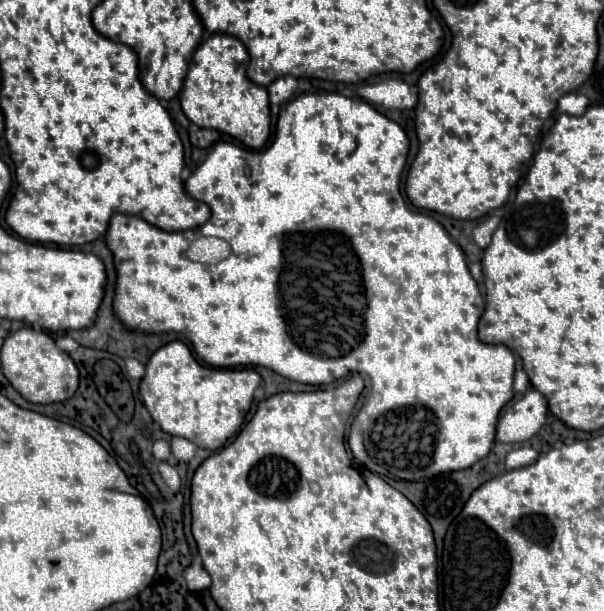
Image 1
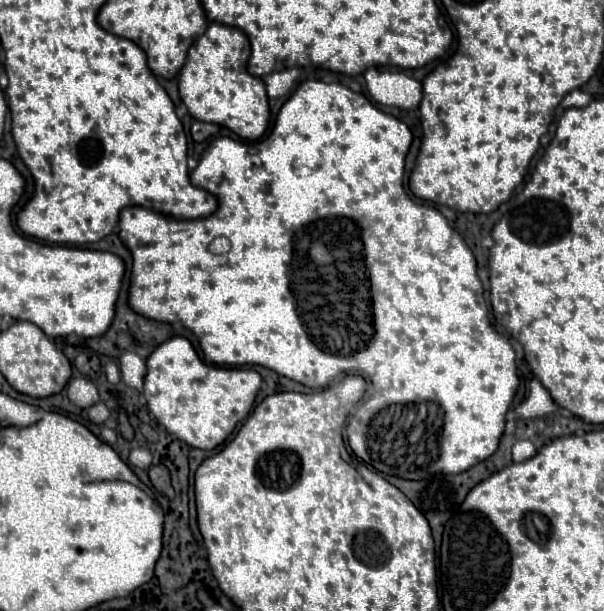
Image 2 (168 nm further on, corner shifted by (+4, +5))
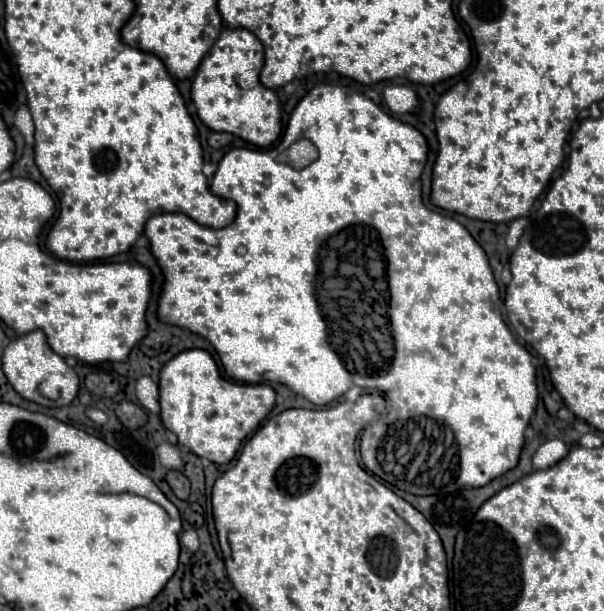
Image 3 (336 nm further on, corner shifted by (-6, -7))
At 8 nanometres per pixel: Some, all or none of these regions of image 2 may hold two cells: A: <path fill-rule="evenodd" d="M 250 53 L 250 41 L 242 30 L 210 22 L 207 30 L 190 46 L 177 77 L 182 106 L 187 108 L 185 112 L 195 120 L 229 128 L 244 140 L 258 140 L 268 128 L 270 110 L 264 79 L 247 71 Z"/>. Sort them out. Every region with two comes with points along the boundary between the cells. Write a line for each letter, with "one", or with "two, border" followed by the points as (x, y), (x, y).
A: one

